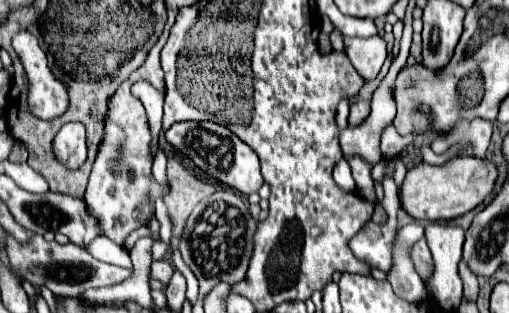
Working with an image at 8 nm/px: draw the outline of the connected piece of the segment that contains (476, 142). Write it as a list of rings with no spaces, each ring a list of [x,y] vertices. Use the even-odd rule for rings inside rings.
[[[473,120],[473,122],[459,122],[447,136],[443,136],[441,140],[437,138],[431,144],[431,150],[435,154],[443,154],[451,144],[455,142],[471,142],[473,148],[467,148],[463,154],[465,156],[477,156],[477,158],[485,158],[485,150],[489,146],[491,140],[491,132],[493,132],[493,124],[485,122],[485,120]]]

